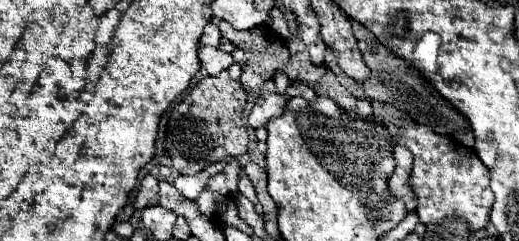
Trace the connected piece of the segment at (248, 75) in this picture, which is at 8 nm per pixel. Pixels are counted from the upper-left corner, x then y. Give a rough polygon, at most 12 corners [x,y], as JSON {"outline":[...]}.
{"outline":[[219,21],[245,51],[241,85],[261,89],[289,61],[285,41],[265,25],[239,31]]}

